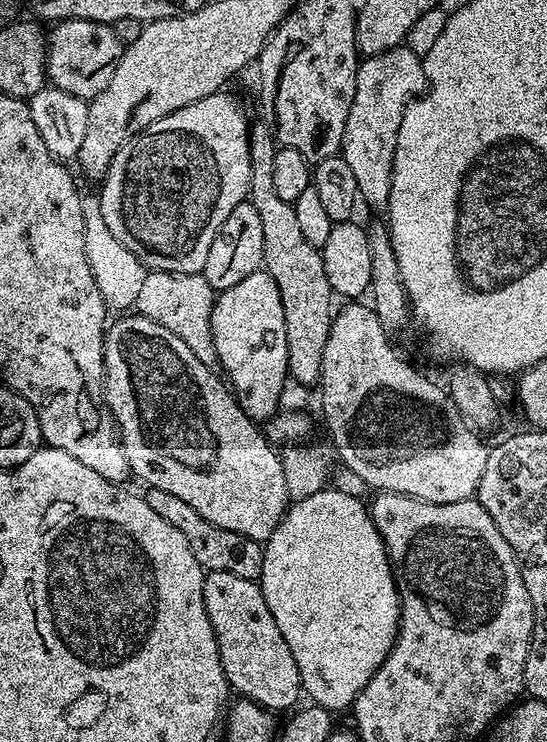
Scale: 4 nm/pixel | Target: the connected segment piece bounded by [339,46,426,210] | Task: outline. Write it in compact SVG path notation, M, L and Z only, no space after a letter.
M391 48L382 54L365 56L356 69L354 102L346 118L339 155L358 178L359 199L372 208L387 209L394 166L394 150L398 146L398 126L409 104L425 91L424 62L411 48Z

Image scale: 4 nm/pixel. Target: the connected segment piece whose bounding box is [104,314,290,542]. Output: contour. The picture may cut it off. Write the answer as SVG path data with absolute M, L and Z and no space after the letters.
M124 314L114 320L107 325L104 334L104 402L118 429L118 439L128 463L129 473L133 477L137 476L148 488L167 490L168 493L182 498L182 502L194 506L194 510L198 510L198 514L202 514L206 522L214 522L214 526L222 526L222 530L234 530L234 534L246 534L246 538L267 542L270 534L274 534L274 530L279 526L280 519L288 511L290 503L281 453L275 452L277 449L266 437L261 425L252 421L240 408L231 387L213 369L204 366L186 343L182 342L181 337L171 333L166 326L139 314Z

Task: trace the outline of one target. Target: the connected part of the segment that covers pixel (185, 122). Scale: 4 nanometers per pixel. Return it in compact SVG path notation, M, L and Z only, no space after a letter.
M221 90L166 118L158 118L154 126L144 128L121 146L110 162L108 172L99 185L98 199L102 218L110 226L114 238L130 250L145 268L154 272L171 272L174 276L203 273L210 242L218 234L222 222L230 218L234 206L248 200L250 186L250 119L244 108L228 93Z

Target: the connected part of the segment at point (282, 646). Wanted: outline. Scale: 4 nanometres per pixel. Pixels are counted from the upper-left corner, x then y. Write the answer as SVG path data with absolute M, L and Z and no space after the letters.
M210 572L204 578L204 601L229 689L273 714L295 709L296 699L302 696L298 666L286 638L278 631L274 614L270 614L270 606L266 606L259 583L238 578L238 574Z

